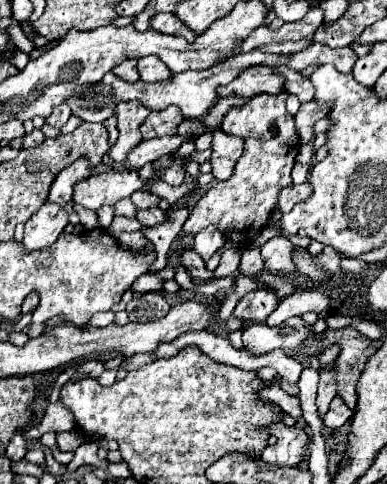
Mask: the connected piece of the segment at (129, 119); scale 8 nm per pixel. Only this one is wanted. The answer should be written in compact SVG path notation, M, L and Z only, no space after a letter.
M137 100L117 104L115 116L117 116L117 126L119 126L119 138L117 138L117 142L109 150L109 158L111 160L123 162L125 156L127 156L127 152L129 152L129 148L133 148L133 146L137 146L141 142L139 126L149 116L149 112L151 110L147 110Z

